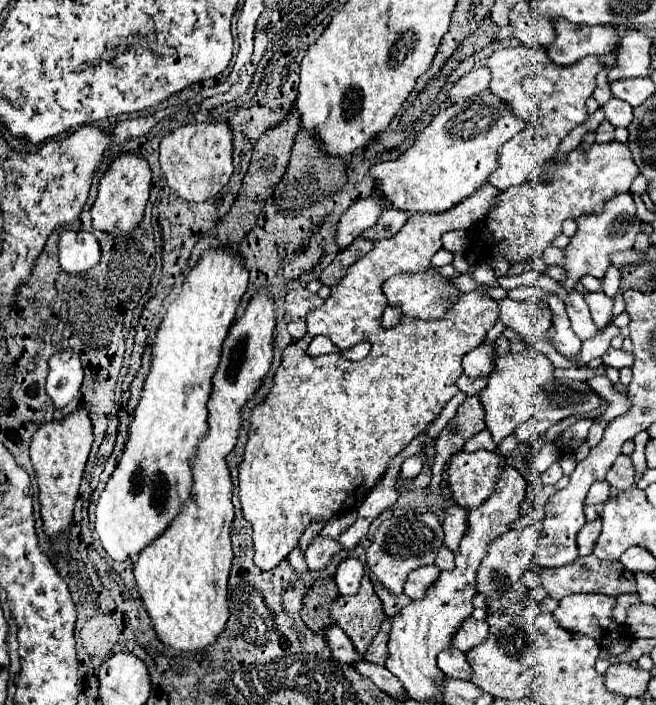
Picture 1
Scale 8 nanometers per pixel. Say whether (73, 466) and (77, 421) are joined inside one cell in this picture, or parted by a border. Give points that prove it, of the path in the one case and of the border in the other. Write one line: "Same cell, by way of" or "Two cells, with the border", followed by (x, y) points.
Same cell, by way of (71, 444)

